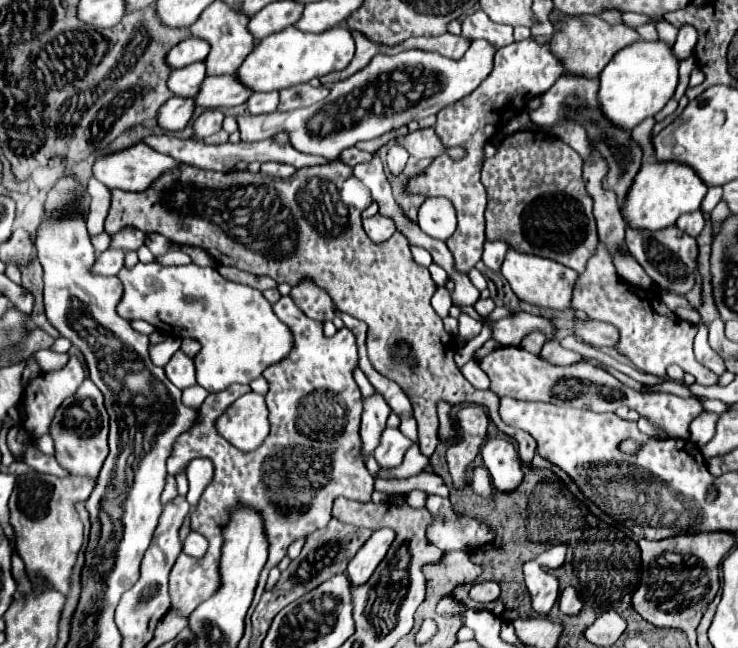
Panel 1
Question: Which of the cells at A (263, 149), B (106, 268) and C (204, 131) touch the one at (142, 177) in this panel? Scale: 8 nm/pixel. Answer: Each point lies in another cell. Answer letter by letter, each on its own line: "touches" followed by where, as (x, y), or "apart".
A: touches (162, 152)
B: apart
C: apart

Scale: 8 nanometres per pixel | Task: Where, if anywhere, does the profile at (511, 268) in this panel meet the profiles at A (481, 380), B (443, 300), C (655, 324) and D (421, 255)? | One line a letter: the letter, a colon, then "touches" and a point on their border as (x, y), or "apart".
A: apart
B: apart
C: touches (573, 292)
D: apart

